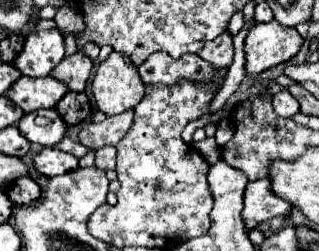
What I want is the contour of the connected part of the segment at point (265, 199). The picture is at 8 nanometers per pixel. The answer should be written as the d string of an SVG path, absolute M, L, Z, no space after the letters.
M263 178L247 184L243 220L249 228L255 228L259 222L265 222L277 216L287 218L291 212L293 212L293 206L287 200L281 200L271 190L271 178Z

